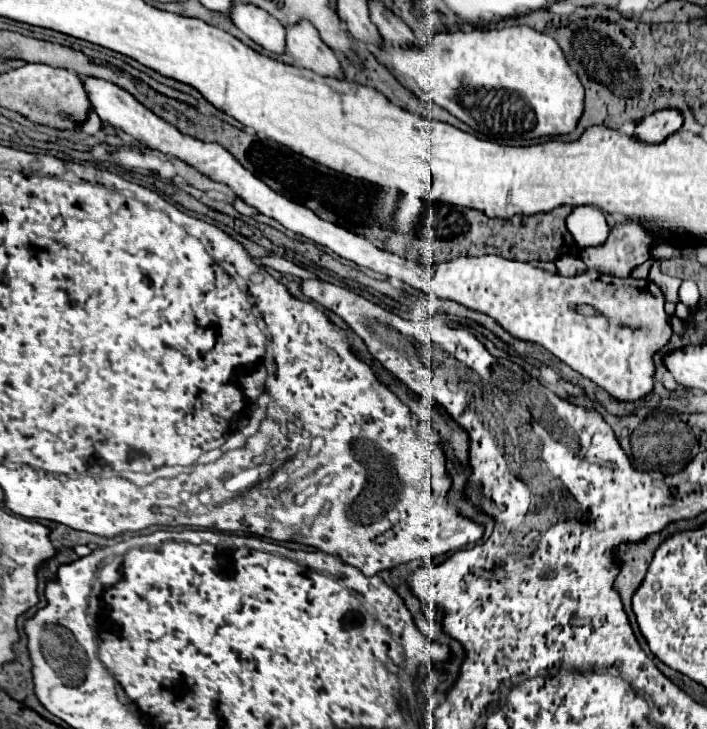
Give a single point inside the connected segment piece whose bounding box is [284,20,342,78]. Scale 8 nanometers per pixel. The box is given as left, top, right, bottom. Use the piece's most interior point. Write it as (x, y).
(302, 41)

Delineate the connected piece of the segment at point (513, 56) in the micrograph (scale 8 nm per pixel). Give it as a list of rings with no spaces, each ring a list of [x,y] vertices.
[[[506,26],[492,30],[470,30],[470,32],[436,32],[426,46],[400,48],[390,42],[382,42],[376,52],[376,60],[386,66],[394,78],[416,94],[424,102],[432,102],[452,116],[484,134],[488,140],[500,144],[512,144],[518,140],[532,140],[540,136],[558,136],[574,130],[580,114],[584,88],[564,60],[560,46],[554,38],[536,32],[530,26]]]

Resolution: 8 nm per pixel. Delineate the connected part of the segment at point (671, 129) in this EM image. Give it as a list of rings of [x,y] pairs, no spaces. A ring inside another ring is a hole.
[[[666,108],[642,118],[634,134],[638,136],[638,140],[644,140],[646,144],[658,144],[666,140],[670,134],[674,134],[676,130],[680,130],[682,122],[684,122],[682,112],[674,108]]]

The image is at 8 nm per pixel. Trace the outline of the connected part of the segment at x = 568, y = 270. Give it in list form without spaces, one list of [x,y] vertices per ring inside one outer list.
[[[569,254],[562,255],[554,262],[558,273],[566,277],[572,277],[587,270],[586,265],[580,258]]]

